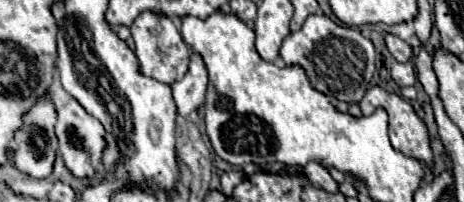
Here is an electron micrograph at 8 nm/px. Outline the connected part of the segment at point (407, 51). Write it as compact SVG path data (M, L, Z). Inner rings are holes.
M385 34L385 42L387 42L387 48L395 56L397 62L409 62L411 60L413 52L411 52L411 46L407 42L403 42L401 38L397 38L393 34Z

